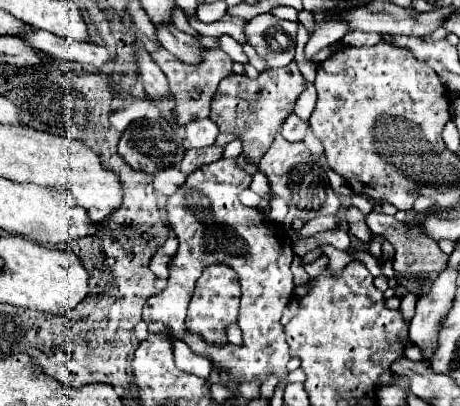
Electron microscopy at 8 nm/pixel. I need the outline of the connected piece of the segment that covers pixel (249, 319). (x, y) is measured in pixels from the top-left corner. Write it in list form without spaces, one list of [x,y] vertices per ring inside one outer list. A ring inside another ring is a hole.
[[[219,159],[215,163],[203,165],[199,167],[195,173],[191,173],[185,181],[183,187],[177,189],[175,195],[171,195],[167,199],[167,213],[169,213],[169,223],[171,229],[175,231],[177,239],[179,239],[179,249],[177,255],[173,257],[171,265],[169,265],[169,285],[165,291],[161,291],[159,295],[151,297],[145,303],[143,309],[143,321],[145,323],[153,323],[159,321],[163,323],[173,335],[181,337],[193,353],[207,357],[215,369],[223,369],[231,375],[237,375],[241,379],[259,379],[265,381],[265,377],[269,373],[275,373],[279,379],[283,379],[287,375],[287,363],[291,359],[289,355],[289,345],[285,341],[285,331],[281,325],[281,313],[285,309],[285,305],[293,299],[293,273],[291,273],[291,263],[293,263],[293,247],[291,247],[291,239],[289,233],[279,227],[277,223],[271,221],[271,229],[265,223],[265,215],[259,209],[251,209],[241,205],[239,201],[239,193],[243,189],[247,189],[251,185],[251,175],[245,173],[235,159]],[[217,261],[225,261],[231,269],[235,269],[239,273],[239,283],[241,283],[241,311],[239,311],[239,329],[243,331],[243,345],[209,345],[207,341],[203,341],[197,335],[187,333],[185,329],[185,311],[187,305],[193,297],[193,289],[195,289],[195,281],[199,279],[199,275],[203,273],[203,269],[207,265],[213,265]]]

